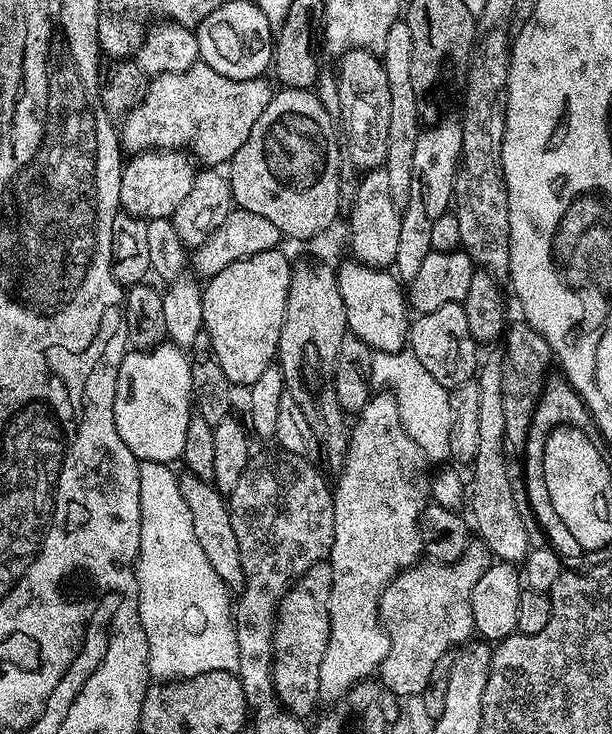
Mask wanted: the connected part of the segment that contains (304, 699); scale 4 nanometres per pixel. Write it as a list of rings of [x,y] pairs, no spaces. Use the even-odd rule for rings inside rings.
[[[321,562],[310,566],[288,589],[276,610],[276,629],[272,645],[272,681],[276,696],[288,711],[301,718],[321,703],[318,670],[322,670],[322,654],[330,638],[330,610],[328,599],[332,589],[332,565]]]

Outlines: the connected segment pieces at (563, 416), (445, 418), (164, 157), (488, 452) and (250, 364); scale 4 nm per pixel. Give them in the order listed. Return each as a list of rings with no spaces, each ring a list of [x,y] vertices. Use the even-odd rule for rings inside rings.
[[[560,374],[549,375],[544,388],[541,390],[540,400],[537,402],[533,412],[533,418],[529,426],[529,436],[526,438],[522,451],[522,463],[526,484],[526,494],[529,495],[529,505],[532,508],[532,515],[535,516],[540,527],[544,529],[547,539],[553,549],[567,554],[573,551],[572,535],[566,530],[566,522],[554,514],[554,508],[548,508],[548,496],[544,496],[544,472],[540,472],[540,444],[544,444],[544,432],[556,424],[556,420],[568,420],[568,424],[580,424],[580,428],[588,428],[588,419],[592,412],[584,405],[584,400],[574,390],[574,386],[568,383]]]
[[[411,350],[403,352],[372,353],[373,385],[383,386],[396,397],[398,414],[402,418],[402,426],[410,438],[423,450],[429,461],[448,460],[450,450],[450,398],[449,389],[443,388],[434,377],[426,371],[426,366],[414,358]]]
[[[149,150],[147,152],[137,152],[131,157],[124,165],[124,171],[122,172],[122,182],[120,183],[120,207],[123,211],[127,212],[130,216],[139,216],[141,220],[166,220],[172,217],[178,210],[178,206],[182,206],[182,201],[186,198],[186,194],[190,194],[190,186],[194,186],[194,180],[196,178],[197,169],[194,165],[194,160],[187,151],[184,150]]]
[[[499,359],[489,364],[481,363],[474,383],[478,386],[478,454],[470,461],[470,500],[472,496],[471,523],[479,539],[497,561],[519,565],[527,560],[530,551],[527,544],[526,525],[514,502],[513,491],[507,473],[510,459],[506,451],[506,425],[502,410],[503,366]]]
[[[275,247],[253,256],[232,262],[224,270],[207,277],[202,288],[203,331],[207,332],[214,359],[222,366],[222,374],[234,386],[251,386],[257,382],[267,367],[274,364],[280,351],[282,322],[286,318],[286,298],[290,294],[293,261],[288,261]]]

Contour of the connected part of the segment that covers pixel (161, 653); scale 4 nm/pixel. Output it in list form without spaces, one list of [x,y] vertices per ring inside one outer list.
[[[143,461],[140,465],[140,505],[142,506],[142,534],[140,535],[140,554],[136,557],[136,581],[138,582],[138,614],[142,622],[142,630],[146,634],[148,643],[148,671],[157,681],[171,682],[173,680],[189,680],[203,672],[222,670],[223,672],[235,672],[238,666],[238,638],[236,637],[236,625],[234,623],[234,604],[228,596],[228,589],[214,572],[214,566],[210,566],[205,551],[198,544],[198,538],[194,535],[194,518],[190,514],[190,506],[186,504],[186,498],[182,496],[180,489],[180,476],[172,473],[171,463],[163,464],[158,461]]]

